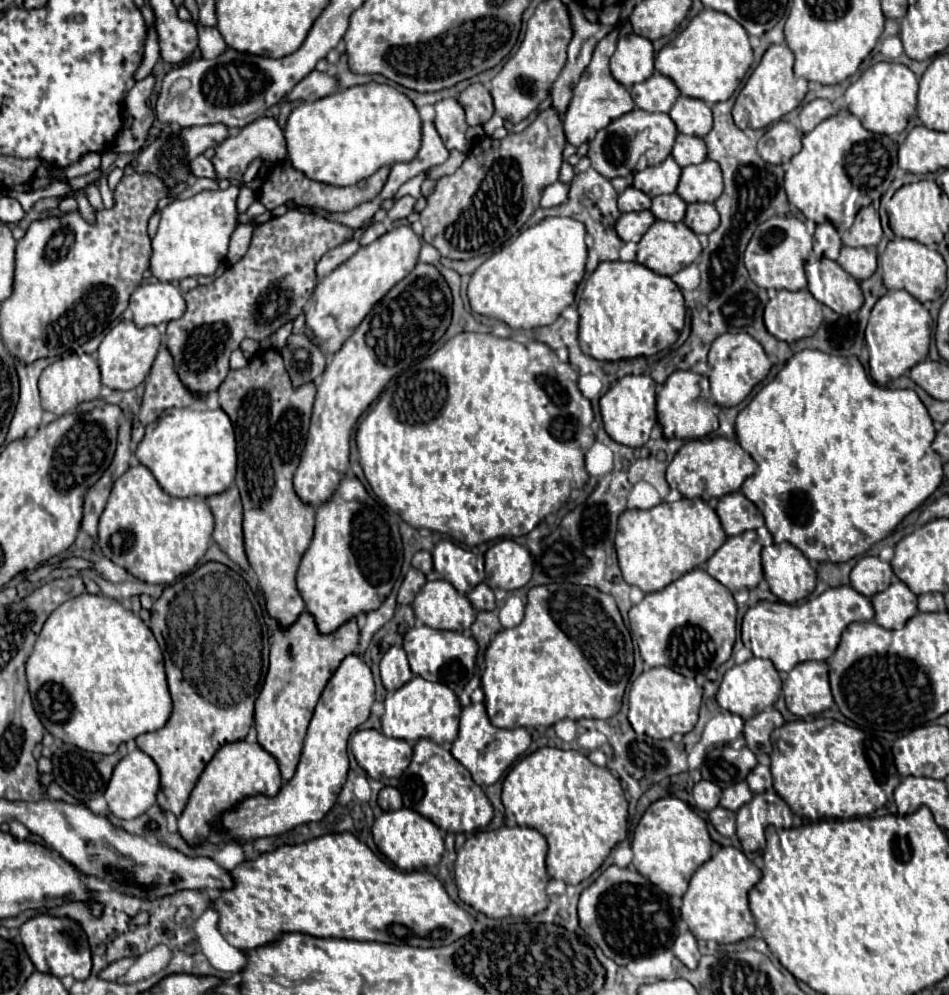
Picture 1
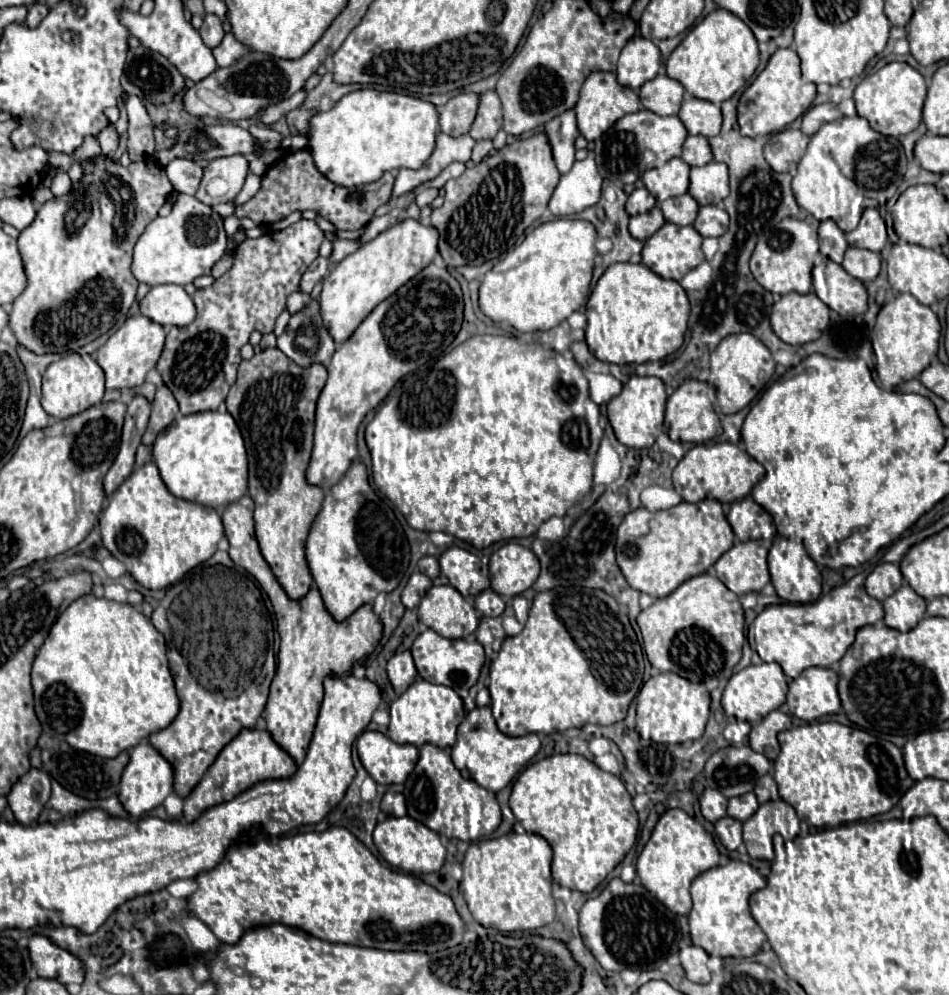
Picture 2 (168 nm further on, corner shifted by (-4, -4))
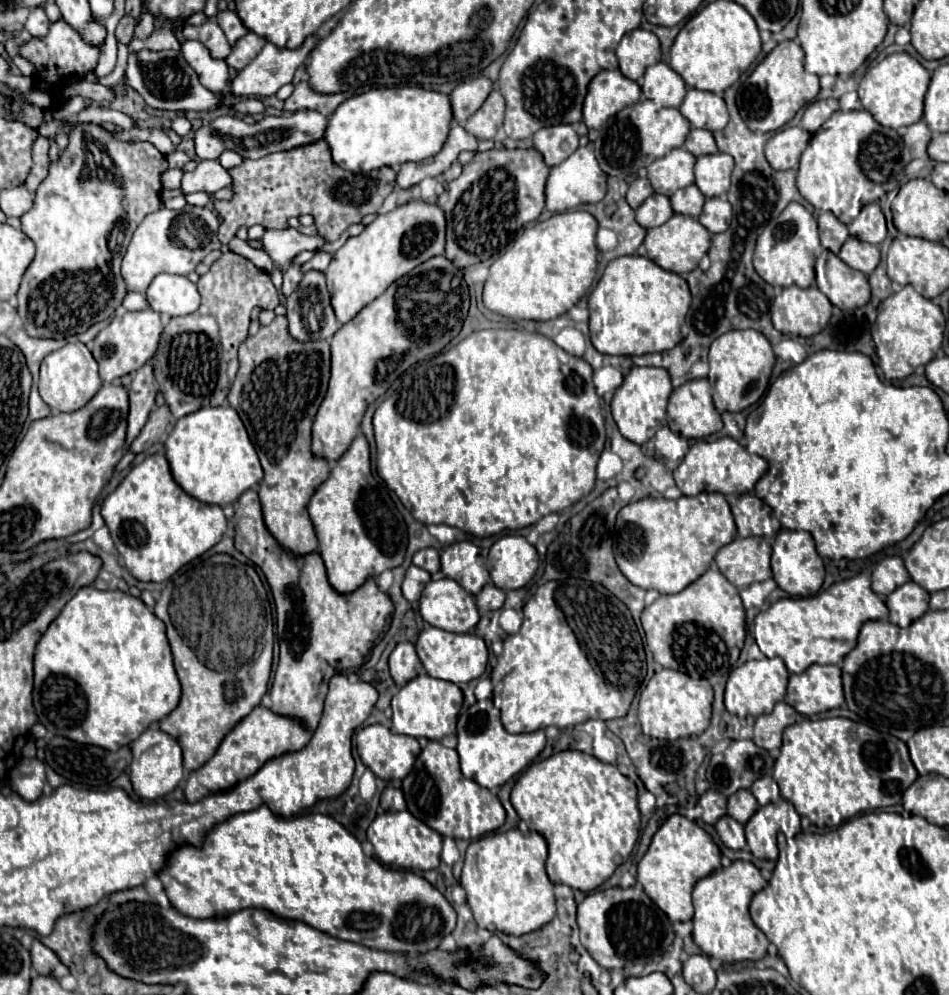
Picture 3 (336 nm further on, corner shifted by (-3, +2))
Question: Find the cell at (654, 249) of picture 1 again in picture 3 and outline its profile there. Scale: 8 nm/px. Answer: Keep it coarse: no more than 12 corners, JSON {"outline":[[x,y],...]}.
{"outline":[[673,215],[647,229],[647,257],[681,275],[711,245],[697,219]]}

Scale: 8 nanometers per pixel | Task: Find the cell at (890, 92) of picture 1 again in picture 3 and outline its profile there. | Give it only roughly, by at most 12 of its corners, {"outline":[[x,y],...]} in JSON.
{"outline":[[893,53],[865,73],[863,109],[891,129],[923,117],[929,71]]}

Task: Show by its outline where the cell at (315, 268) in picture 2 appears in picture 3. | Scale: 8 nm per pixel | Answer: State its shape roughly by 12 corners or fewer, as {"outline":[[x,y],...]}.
{"outline":[[291,265],[283,275],[283,293],[291,295],[303,277],[301,265]]}

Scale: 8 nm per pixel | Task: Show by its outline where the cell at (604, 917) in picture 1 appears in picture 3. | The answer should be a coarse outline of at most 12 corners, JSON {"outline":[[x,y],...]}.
{"outline":[[641,887],[589,893],[581,943],[605,969],[659,961],[673,923]]}

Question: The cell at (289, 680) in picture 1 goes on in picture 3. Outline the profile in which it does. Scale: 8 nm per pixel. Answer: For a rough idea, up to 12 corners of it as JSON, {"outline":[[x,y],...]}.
{"outline":[[255,491],[235,505],[235,549],[261,567],[281,655],[271,711],[313,733],[329,679],[389,629],[367,579],[329,585],[263,525]]}

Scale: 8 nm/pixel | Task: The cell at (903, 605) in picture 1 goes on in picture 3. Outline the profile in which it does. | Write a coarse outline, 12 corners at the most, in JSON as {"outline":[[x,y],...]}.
{"outline":[[915,581],[885,599],[889,621],[909,627],[929,609],[929,593]]}

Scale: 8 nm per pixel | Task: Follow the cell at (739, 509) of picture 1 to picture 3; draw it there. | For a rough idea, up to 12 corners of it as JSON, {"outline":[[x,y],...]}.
{"outline":[[753,493],[731,507],[738,537],[773,536],[781,529]]}

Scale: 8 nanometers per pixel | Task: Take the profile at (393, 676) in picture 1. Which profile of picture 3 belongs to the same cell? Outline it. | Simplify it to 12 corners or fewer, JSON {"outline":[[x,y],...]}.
{"outline":[[399,643],[389,655],[391,677],[403,687],[425,673],[413,643]]}

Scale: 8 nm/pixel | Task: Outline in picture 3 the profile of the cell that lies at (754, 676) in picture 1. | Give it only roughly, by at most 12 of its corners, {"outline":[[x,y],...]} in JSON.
{"outline":[[779,657],[747,661],[725,687],[737,717],[771,713],[789,671]]}

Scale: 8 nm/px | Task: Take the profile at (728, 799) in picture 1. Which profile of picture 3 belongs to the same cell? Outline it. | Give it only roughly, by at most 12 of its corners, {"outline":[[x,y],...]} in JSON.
{"outline":[[749,789],[729,797],[727,815],[739,823],[757,811],[757,799]]}

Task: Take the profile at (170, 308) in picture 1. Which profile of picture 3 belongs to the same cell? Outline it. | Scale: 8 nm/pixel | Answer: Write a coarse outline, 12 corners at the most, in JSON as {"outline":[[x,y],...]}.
{"outline":[[161,273],[147,289],[157,313],[183,317],[201,297],[187,277]]}

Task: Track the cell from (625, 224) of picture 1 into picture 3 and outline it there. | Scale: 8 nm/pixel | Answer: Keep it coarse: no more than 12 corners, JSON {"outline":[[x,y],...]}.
{"outline":[[651,195],[635,211],[645,229],[663,225],[671,215],[669,197]]}

